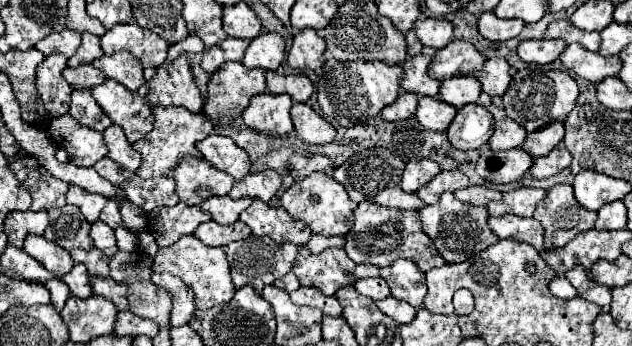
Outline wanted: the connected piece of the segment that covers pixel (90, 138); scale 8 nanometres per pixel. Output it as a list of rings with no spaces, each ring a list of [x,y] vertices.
[[[69,115],[51,119],[49,135],[57,147],[69,153],[71,163],[75,163],[77,167],[93,167],[107,155],[103,135],[99,131],[73,123]]]

